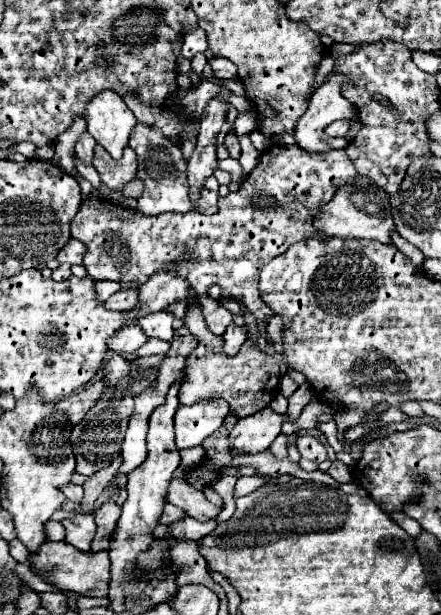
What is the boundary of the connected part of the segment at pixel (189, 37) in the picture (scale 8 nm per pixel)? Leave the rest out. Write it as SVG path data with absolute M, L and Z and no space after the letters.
M197 27L197 29L191 29L183 35L183 49L181 49L183 57L193 59L195 53L201 53L205 49L207 49L207 37L205 37L203 29Z

